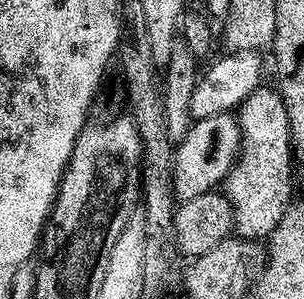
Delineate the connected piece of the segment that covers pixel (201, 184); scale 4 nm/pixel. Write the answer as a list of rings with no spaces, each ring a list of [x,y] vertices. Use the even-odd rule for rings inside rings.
[[[235,113],[215,114],[209,118],[197,118],[189,126],[186,136],[175,143],[172,155],[172,191],[180,202],[194,200],[194,196],[213,193],[227,178],[233,164],[240,157],[242,139],[240,124]]]

